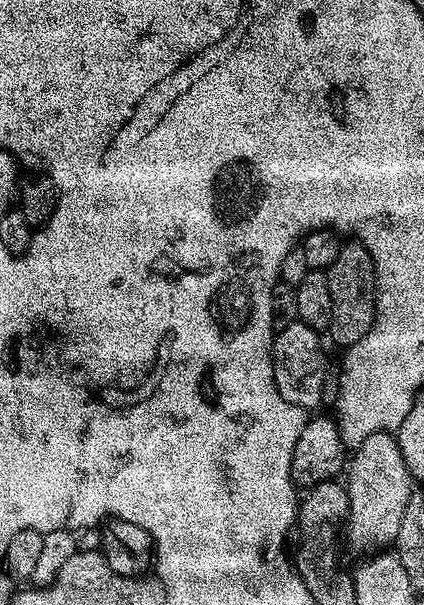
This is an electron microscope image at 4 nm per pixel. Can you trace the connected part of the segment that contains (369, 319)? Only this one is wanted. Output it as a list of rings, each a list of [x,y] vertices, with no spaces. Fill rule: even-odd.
[[[351,240],[343,244],[340,255],[336,255],[336,263],[325,270],[328,279],[328,291],[332,291],[332,323],[328,336],[341,347],[349,347],[360,343],[374,322],[376,315],[376,299],[378,298],[378,281],[374,278],[372,255],[361,243]]]

